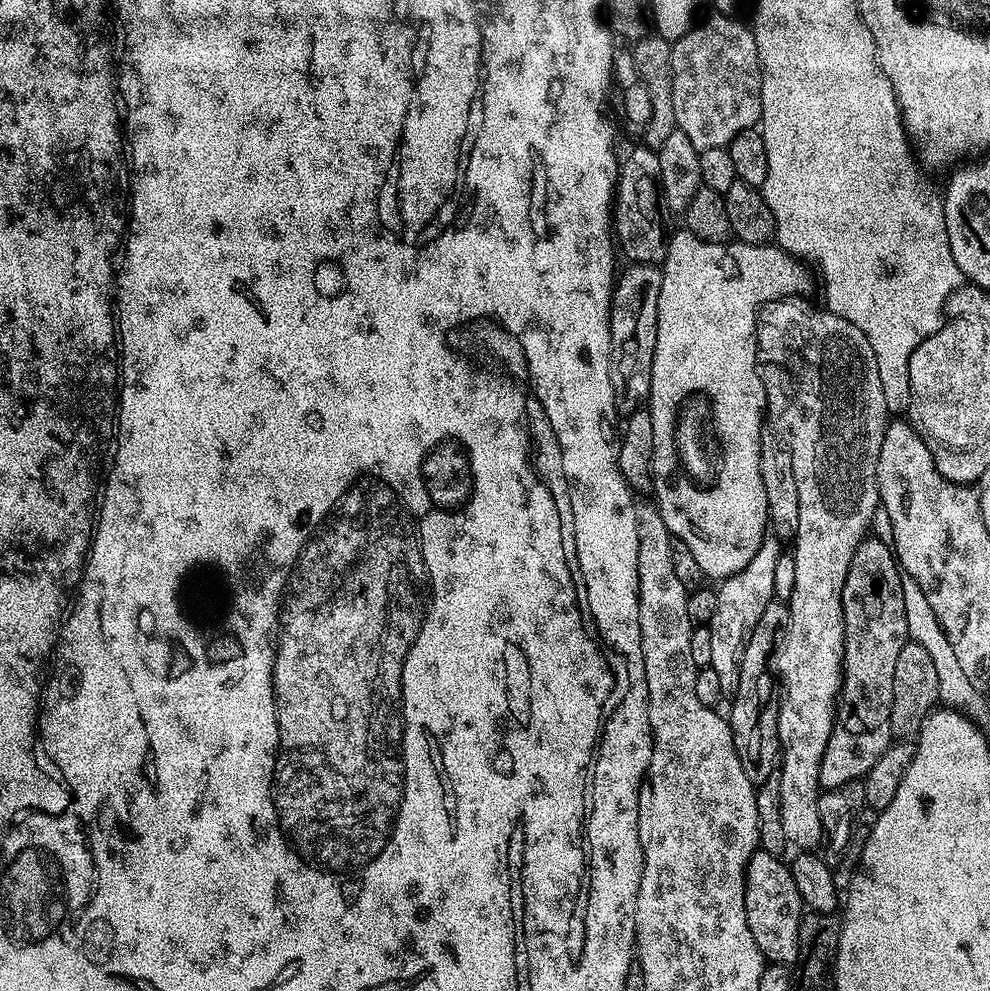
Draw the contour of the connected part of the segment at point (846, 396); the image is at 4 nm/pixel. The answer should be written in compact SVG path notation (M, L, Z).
M788 296L785 300L775 300L765 304L760 310L756 329L756 363L760 369L760 377L768 395L767 415L776 425L785 444L788 445L794 466L794 482L798 482L798 534L794 541L794 590L786 601L790 610L788 632L780 641L774 653L774 672L778 677L778 738L780 739L780 758L778 761L778 779L780 782L780 801L782 802L782 834L789 845L796 850L816 850L824 840L822 822L818 818L818 798L821 794L820 767L822 754L826 750L826 742L830 738L832 720L836 716L836 701L840 698L840 686L844 675L844 615L842 614L842 586L846 582L846 574L850 570L850 562L854 558L854 550L869 535L872 519L877 508L881 507L880 492L876 488L876 463L882 450L882 438L890 423L890 413L886 406L886 397L882 395L882 378L878 378L878 362L874 358L874 346L866 342L866 334L858 330L858 326L850 326L846 318L838 318L833 312L821 310L819 307L808 308L804 298Z

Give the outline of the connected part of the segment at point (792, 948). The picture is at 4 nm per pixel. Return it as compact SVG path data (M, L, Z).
M763 850L755 852L744 867L744 901L746 926L750 926L750 934L754 934L754 942L758 942L758 950L765 961L795 965L802 905L798 886L794 886L791 867L774 854Z

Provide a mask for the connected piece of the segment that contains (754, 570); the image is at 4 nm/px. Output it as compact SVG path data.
M765 535L762 546L754 553L754 558L738 570L738 574L729 576L719 585L716 592L716 609L712 612L712 621L707 625L710 630L710 667L714 674L718 674L718 683L721 684L724 696L735 696L740 681L740 667L742 654L752 628L762 616L762 610L773 603L776 591L774 590L774 569L778 566L778 558L782 555L781 541L775 536Z

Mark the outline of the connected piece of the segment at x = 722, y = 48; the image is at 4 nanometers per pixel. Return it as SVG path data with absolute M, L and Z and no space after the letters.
M712 14L709 20L701 19L685 36L672 45L672 97L676 127L694 142L700 153L715 148L727 148L742 130L755 128L762 114L762 78L758 62L758 46L747 23L740 18Z

